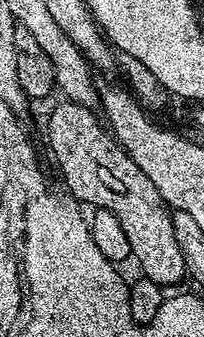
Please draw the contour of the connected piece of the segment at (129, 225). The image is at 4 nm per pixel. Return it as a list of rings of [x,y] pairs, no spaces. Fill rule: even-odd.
[[[63,100],[50,113],[46,137],[54,152],[54,161],[70,188],[69,196],[83,206],[107,209],[119,219],[128,235],[133,260],[142,264],[141,276],[163,287],[187,280],[184,255],[172,231],[172,213],[165,199],[121,148],[110,129],[95,116],[95,110]]]

